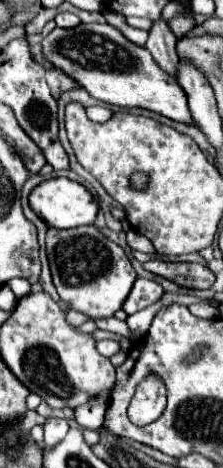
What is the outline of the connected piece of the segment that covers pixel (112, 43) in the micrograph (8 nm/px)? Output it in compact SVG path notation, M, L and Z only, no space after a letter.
M81 23L75 29L55 27L43 39L43 53L51 61L51 65L55 65L57 69L71 75L81 87L85 87L89 91L91 97L95 97L99 101L105 101L105 103L111 103L111 105L117 105L117 107L141 107L141 109L155 111L163 117L169 117L173 121L195 125L195 123L191 123L187 97L185 97L183 89L179 89L177 79L167 77L167 73L163 73L163 69L159 69L159 65L155 65L151 53L147 53L145 47L139 47L139 45L131 43L129 39L125 39L125 35L109 23L89 23L89 25Z

